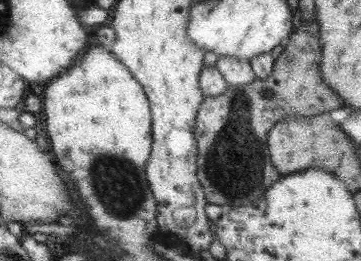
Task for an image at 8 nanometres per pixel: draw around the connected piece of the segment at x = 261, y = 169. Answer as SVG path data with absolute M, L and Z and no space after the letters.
M316 18L310 21L302 20L283 50L273 60L272 72L266 78L254 78L248 84L227 85L218 96L202 98L196 110L194 122L194 140L197 144L196 177L205 201L208 204L217 204L222 208L242 207L252 200L260 198L262 193L272 182L281 177L272 166L267 149L267 132L280 122L284 116L314 116L328 113L329 110L344 106L344 102L330 90L320 76L320 59L322 59L321 42L319 41L319 27Z

